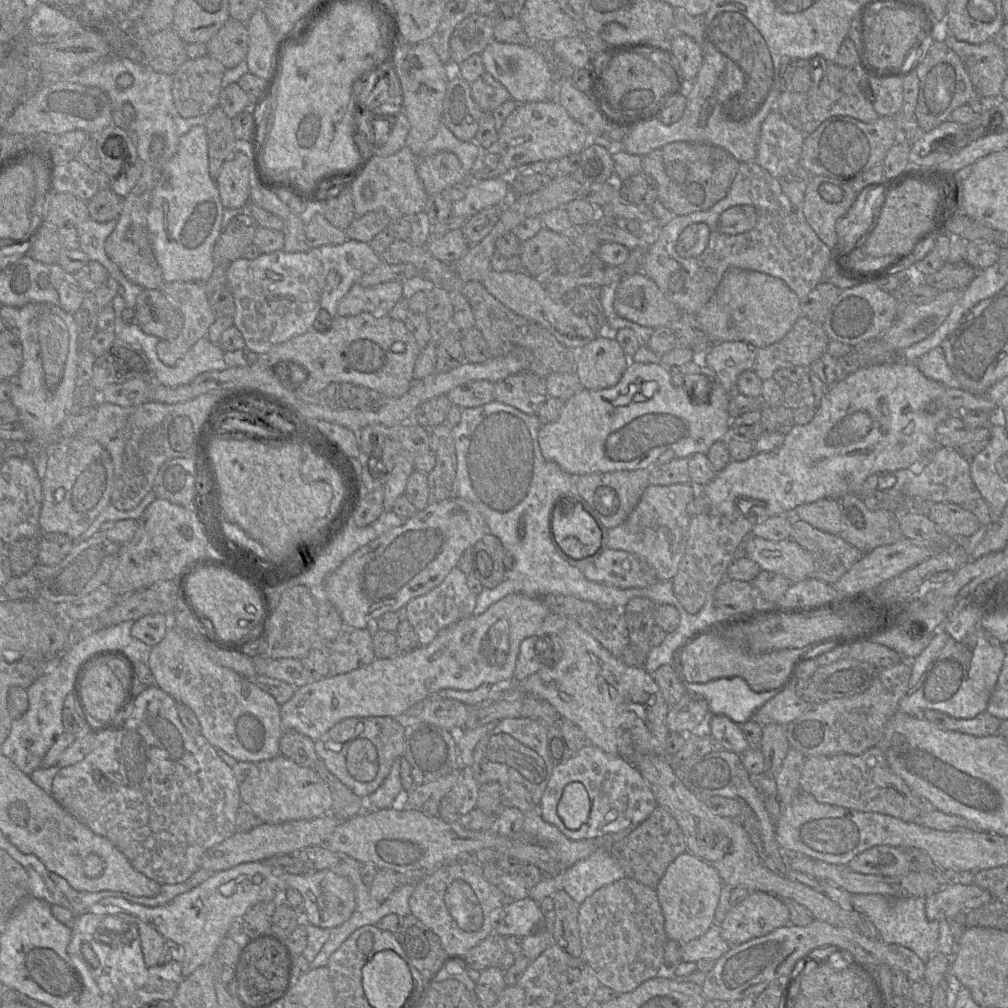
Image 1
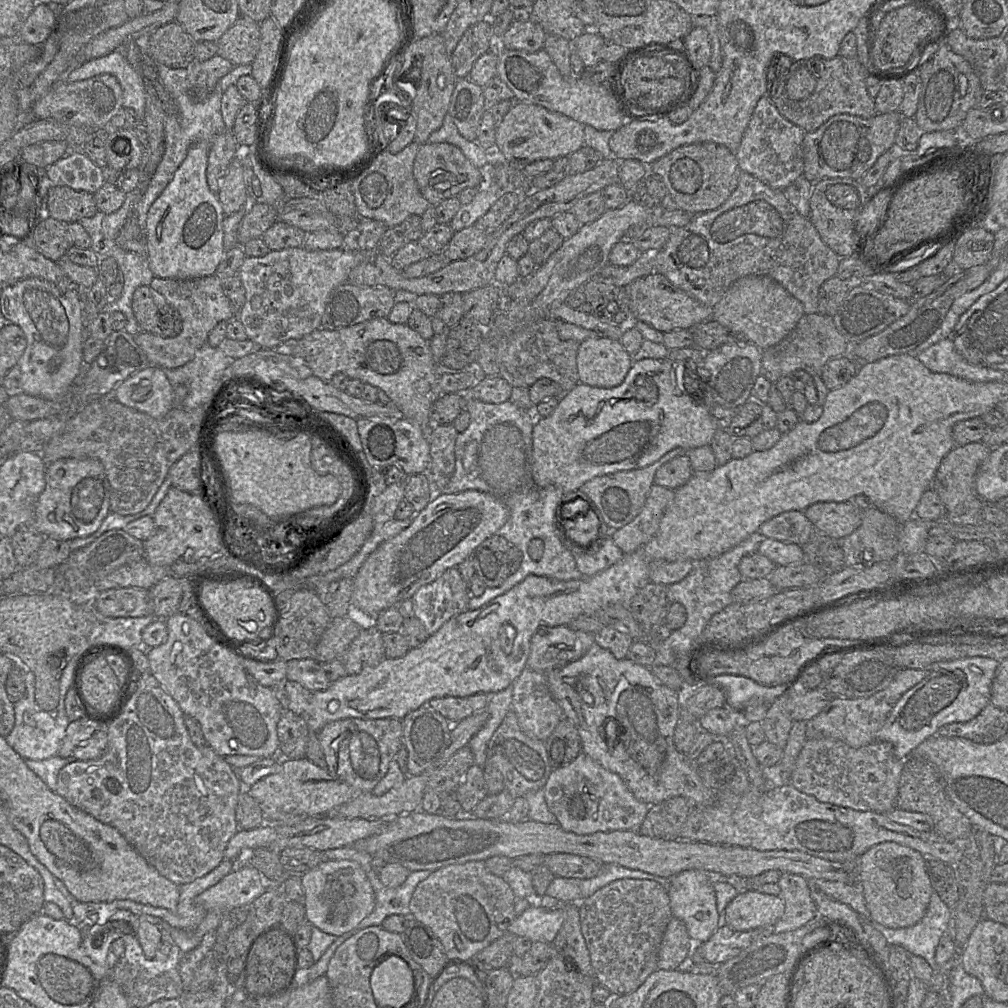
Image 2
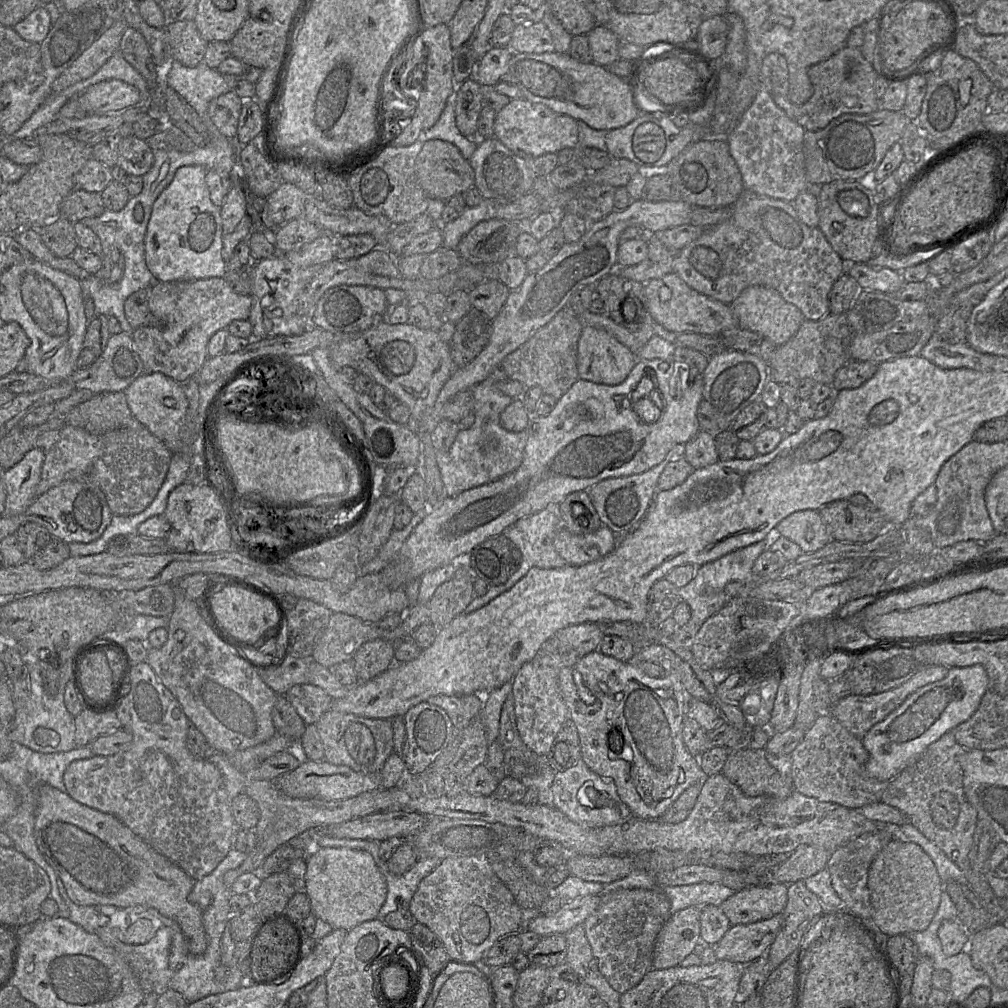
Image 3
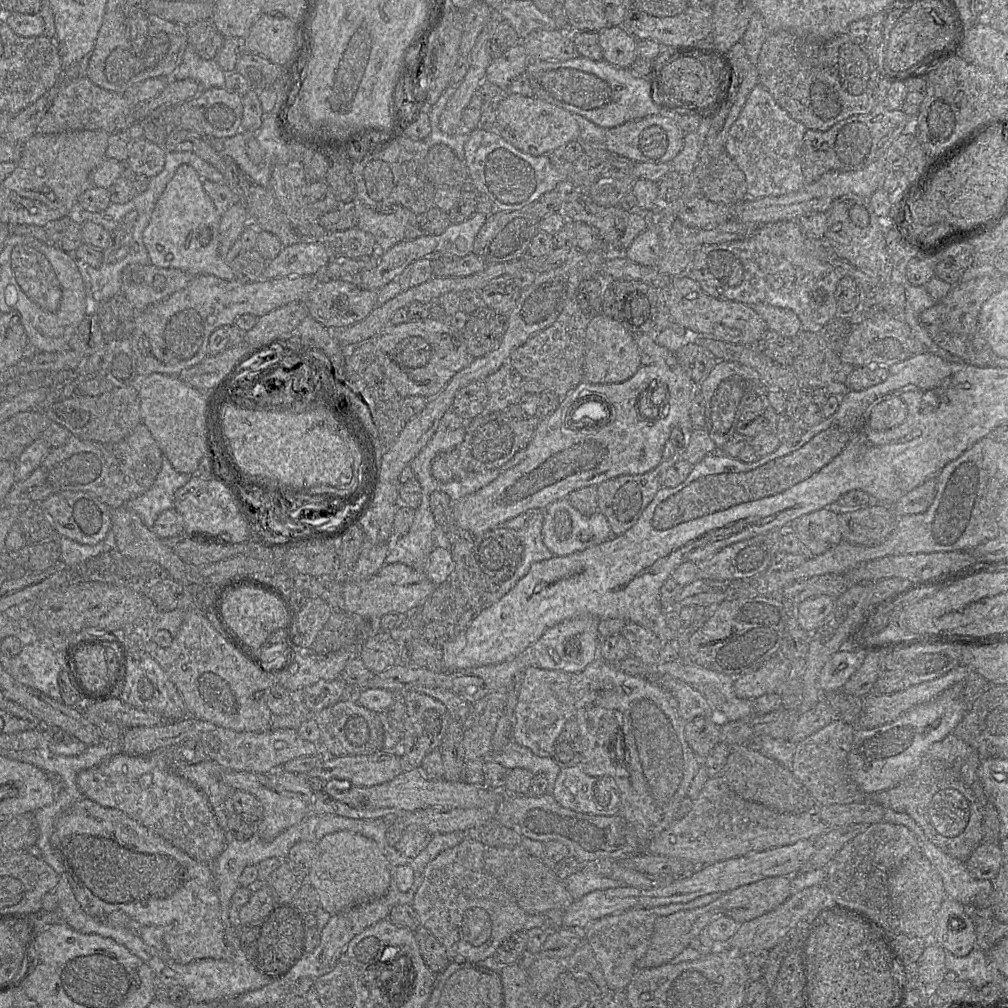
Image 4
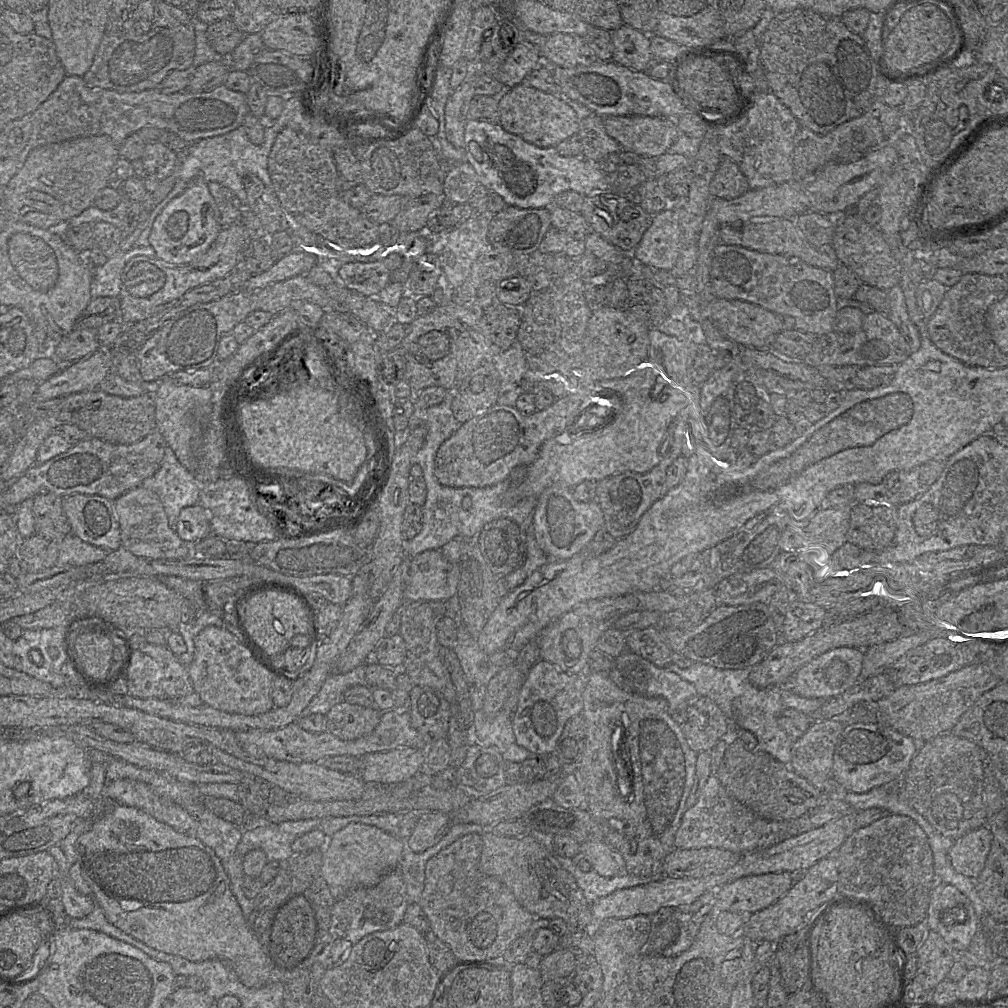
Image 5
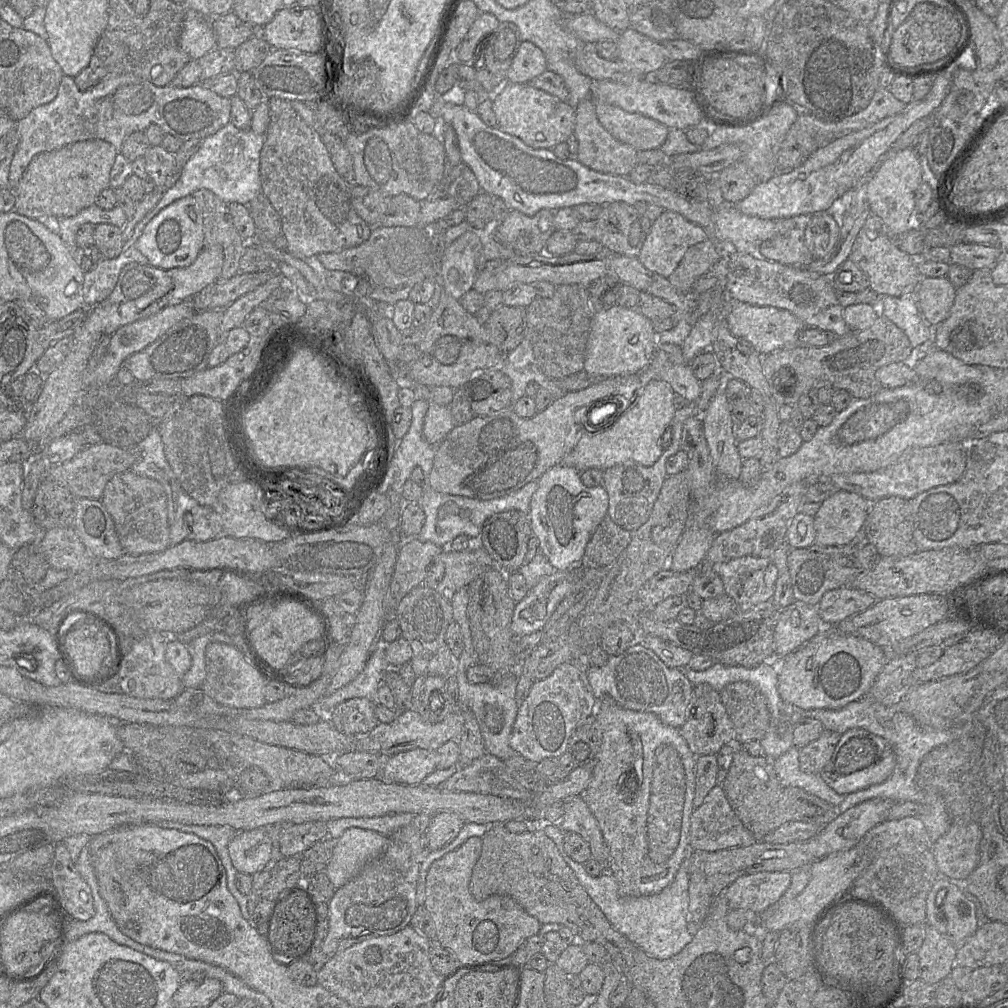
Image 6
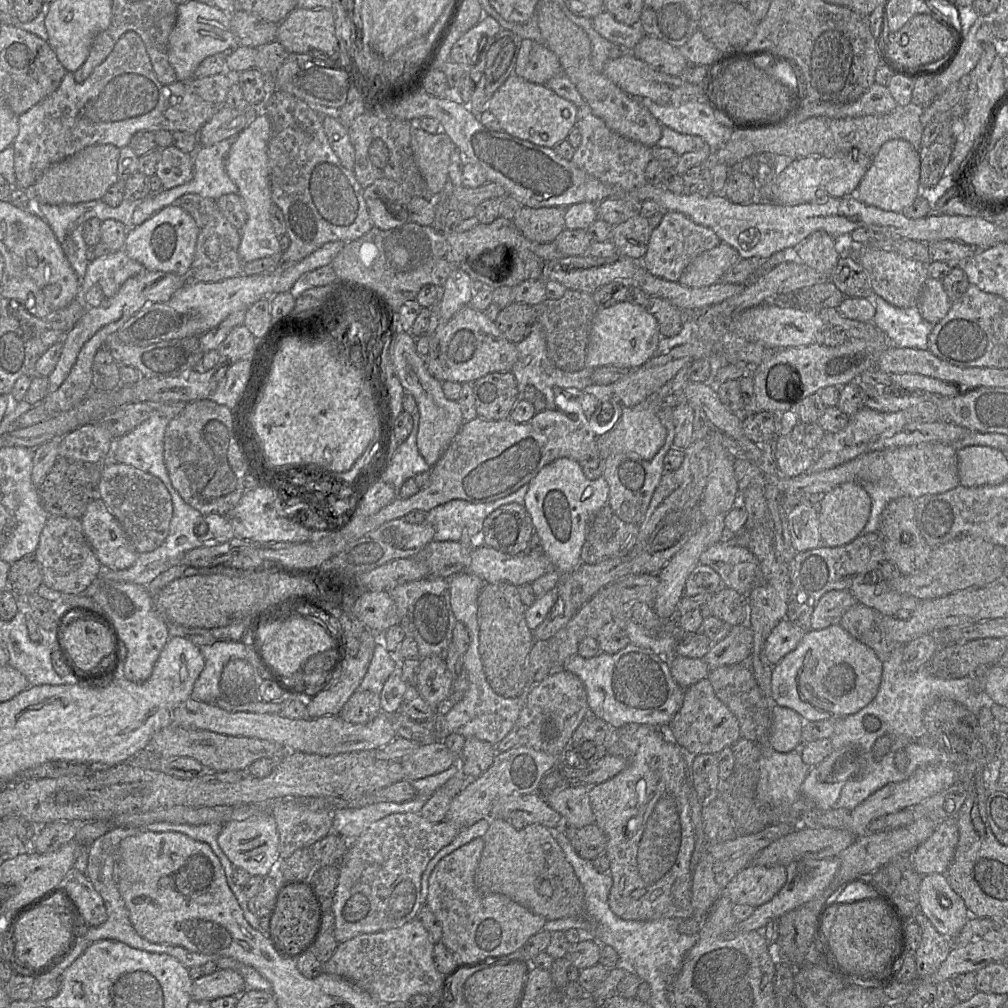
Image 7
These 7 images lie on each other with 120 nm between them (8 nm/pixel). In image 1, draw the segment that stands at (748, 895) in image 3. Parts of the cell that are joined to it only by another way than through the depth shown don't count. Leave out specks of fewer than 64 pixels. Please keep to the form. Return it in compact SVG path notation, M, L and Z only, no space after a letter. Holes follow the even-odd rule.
M753 891L745 900L728 911L721 924L721 936L731 946L735 946L786 925L790 925L790 915L783 902L767 892Z

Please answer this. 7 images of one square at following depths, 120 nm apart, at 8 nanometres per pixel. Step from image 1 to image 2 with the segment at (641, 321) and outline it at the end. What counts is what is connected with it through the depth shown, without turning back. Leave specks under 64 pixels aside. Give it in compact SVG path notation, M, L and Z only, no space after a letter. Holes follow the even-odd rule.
M658 272L636 279L624 289L634 321L645 322L662 333L689 329L695 324L712 319L713 308L703 305Z

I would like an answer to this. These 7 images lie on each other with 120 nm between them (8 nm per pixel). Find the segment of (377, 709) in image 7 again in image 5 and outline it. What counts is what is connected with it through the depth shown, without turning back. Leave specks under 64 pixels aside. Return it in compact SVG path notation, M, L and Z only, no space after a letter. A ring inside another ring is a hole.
M342 701L325 715L327 731L341 740L356 740L376 728L381 714L379 710Z

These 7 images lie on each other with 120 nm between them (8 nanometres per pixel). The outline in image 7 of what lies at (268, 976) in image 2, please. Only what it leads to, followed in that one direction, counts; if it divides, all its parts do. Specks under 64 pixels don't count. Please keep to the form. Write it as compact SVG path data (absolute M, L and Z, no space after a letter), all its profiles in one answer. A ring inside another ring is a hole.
M292 884L281 889L270 920L268 937L284 956L297 957L310 945L321 918L320 906L315 893L307 884Z

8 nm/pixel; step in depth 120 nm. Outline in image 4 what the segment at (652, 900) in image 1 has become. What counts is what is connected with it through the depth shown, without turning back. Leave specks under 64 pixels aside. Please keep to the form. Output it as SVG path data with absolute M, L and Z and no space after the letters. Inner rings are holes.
M632 909L602 917L581 930L584 942L590 945L610 991L625 991L637 970L637 961L649 948L656 919L658 916L653 909Z

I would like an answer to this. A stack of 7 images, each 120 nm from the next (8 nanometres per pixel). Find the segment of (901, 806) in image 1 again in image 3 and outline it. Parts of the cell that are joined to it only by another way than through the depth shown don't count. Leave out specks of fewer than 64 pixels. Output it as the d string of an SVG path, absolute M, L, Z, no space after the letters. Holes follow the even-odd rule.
M829 712L820 713L799 745L791 753L792 785L796 792L821 802L849 809L880 802L890 781L870 777L865 769L869 753L862 741L851 734Z

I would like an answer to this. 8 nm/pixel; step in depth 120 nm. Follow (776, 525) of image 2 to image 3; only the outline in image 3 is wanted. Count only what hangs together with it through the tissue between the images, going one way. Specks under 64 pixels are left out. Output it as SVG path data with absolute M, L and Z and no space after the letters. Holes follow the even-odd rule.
M818 510L796 511L784 518L776 532L795 542L803 553L812 553L832 540Z

